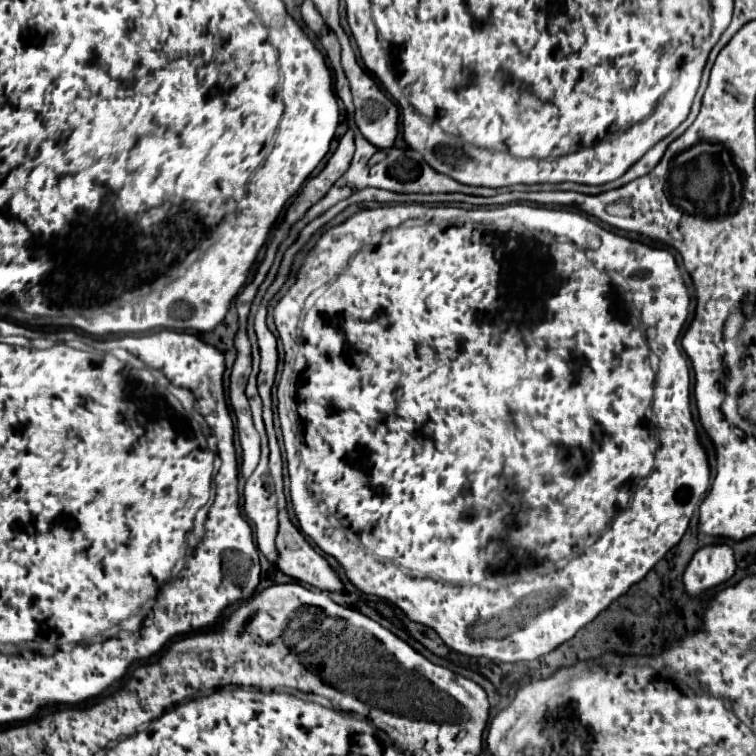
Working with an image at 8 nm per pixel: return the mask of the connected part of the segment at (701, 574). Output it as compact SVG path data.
M706 545L698 549L686 567L684 585L688 595L698 595L708 587L718 587L736 571L734 551L728 545Z

